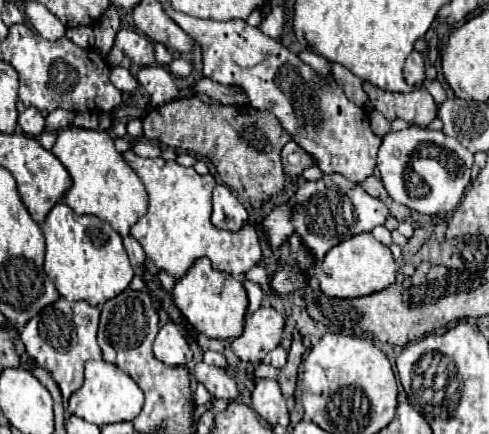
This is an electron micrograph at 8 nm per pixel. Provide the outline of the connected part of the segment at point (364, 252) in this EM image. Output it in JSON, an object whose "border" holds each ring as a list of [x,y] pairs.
{"border":[[[360,233],[334,245],[326,253],[322,265],[318,267],[316,277],[320,283],[320,291],[324,295],[340,297],[340,299],[354,299],[354,297],[372,295],[376,291],[390,287],[396,281],[396,265],[386,245],[376,241],[372,233]]]}

